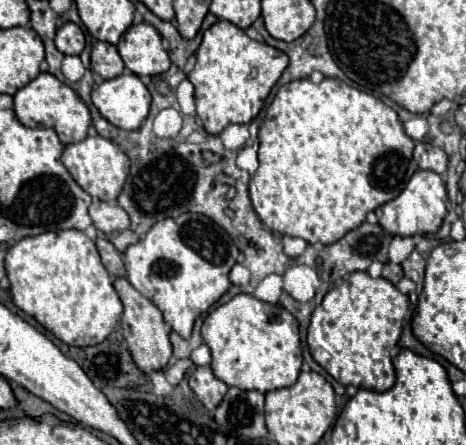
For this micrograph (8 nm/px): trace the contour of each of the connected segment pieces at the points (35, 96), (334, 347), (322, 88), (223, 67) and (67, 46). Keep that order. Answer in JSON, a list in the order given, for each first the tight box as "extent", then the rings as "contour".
[{"extent":[14,73,92,145],"contour":[[[40,73],[26,87],[22,87],[14,95],[14,109],[16,109],[16,117],[26,127],[54,127],[64,145],[86,139],[88,127],[92,125],[92,117],[84,101],[74,93],[74,89],[58,81],[52,73]]]},{"extent":[308,271,410,391],"contour":[[[364,271],[344,277],[340,287],[330,289],[312,313],[308,327],[308,347],[314,361],[324,367],[340,385],[356,385],[370,391],[386,391],[394,385],[392,349],[396,349],[402,321],[410,309],[410,299],[388,279],[372,279]]]},{"extent":[249,77,418,245],"contour":[[[326,77],[320,83],[312,83],[310,79],[296,79],[290,81],[288,85],[282,85],[278,89],[278,93],[274,95],[270,107],[266,109],[266,119],[258,131],[258,141],[260,141],[260,149],[258,149],[258,159],[260,165],[256,169],[256,173],[250,177],[249,196],[254,205],[254,211],[260,215],[260,221],[274,233],[280,235],[290,235],[290,237],[302,237],[308,243],[322,243],[322,245],[330,245],[334,241],[338,241],[340,237],[344,237],[348,231],[360,227],[366,221],[366,213],[374,211],[376,207],[384,205],[386,201],[394,199],[400,195],[400,191],[404,189],[404,185],[410,181],[410,177],[418,171],[418,165],[412,159],[412,151],[414,151],[414,141],[404,133],[402,121],[398,119],[398,113],[388,107],[384,101],[380,101],[374,95],[368,95],[364,91],[358,91],[357,88],[350,86],[340,79],[332,79]]]},{"extent":[188,21,288,133],"contour":[[[218,21],[204,31],[196,51],[196,65],[188,73],[196,89],[196,111],[208,133],[222,133],[230,123],[250,123],[262,109],[264,99],[272,91],[288,65],[288,55],[266,43],[250,39],[244,29],[230,21]]]},{"extent":[56,23,86,55],"contour":[[[64,23],[56,33],[56,47],[64,55],[80,55],[86,45],[84,31],[76,23]]]}]

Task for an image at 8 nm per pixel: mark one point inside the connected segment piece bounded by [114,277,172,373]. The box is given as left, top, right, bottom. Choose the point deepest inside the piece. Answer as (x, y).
(144, 331)

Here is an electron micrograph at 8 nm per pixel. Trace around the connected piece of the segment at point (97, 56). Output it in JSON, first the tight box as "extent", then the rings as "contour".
{"extent":[92,41,124,79],"contour":[[[98,41],[92,49],[92,71],[102,79],[112,79],[124,73],[124,61],[114,45]]]}

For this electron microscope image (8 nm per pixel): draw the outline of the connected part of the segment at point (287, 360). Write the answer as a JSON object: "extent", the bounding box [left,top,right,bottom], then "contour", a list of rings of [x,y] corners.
{"extent":[202,295,302,393],"contour":[[[236,295],[212,309],[204,319],[202,339],[212,351],[210,367],[214,375],[230,387],[268,393],[294,385],[300,375],[302,349],[296,317],[254,295]]]}

